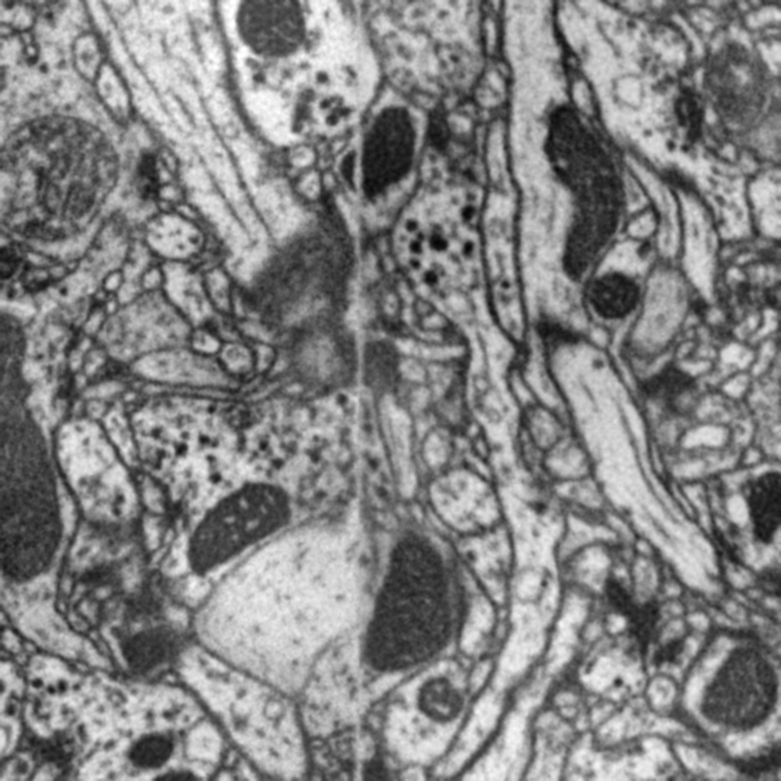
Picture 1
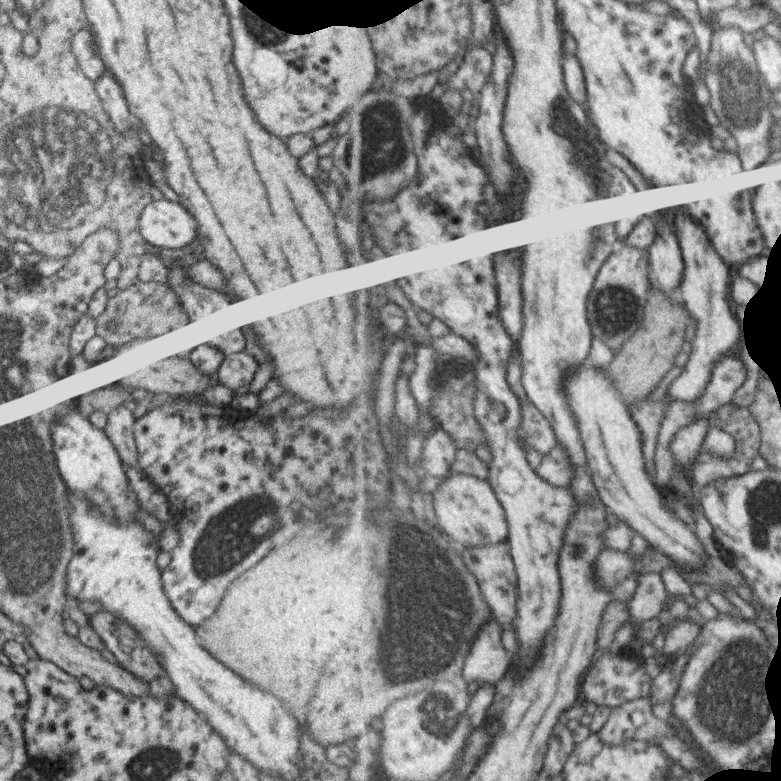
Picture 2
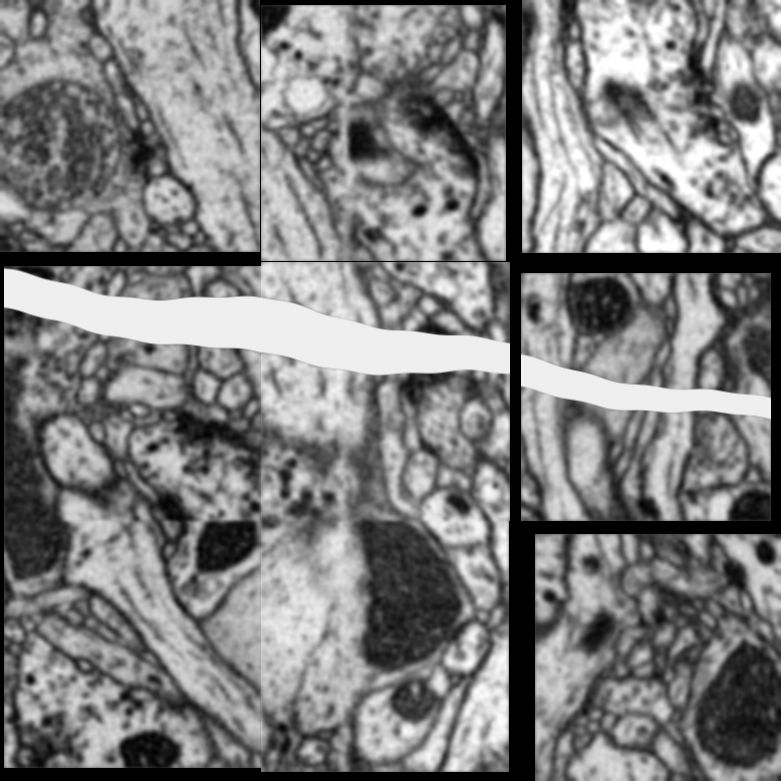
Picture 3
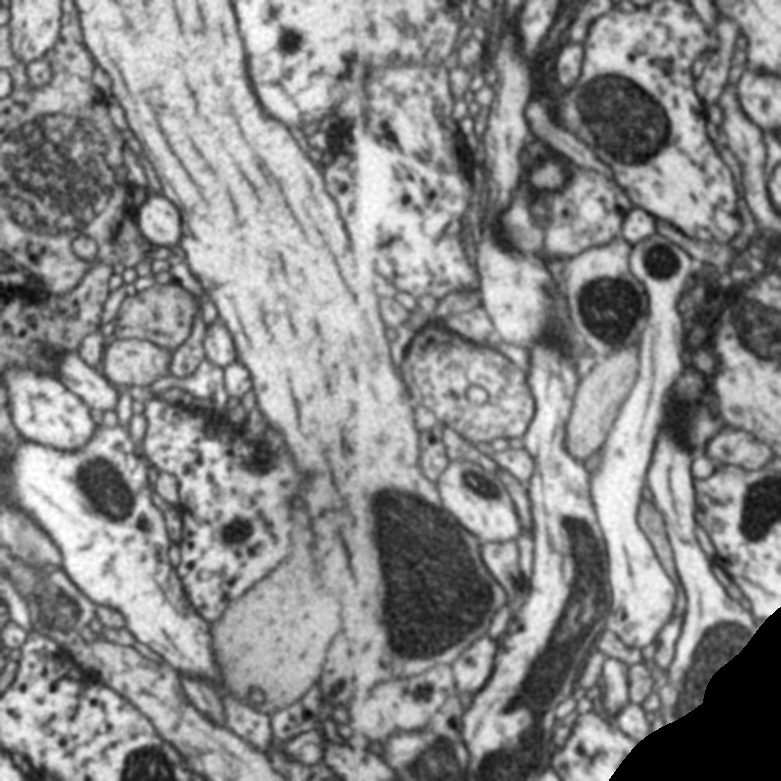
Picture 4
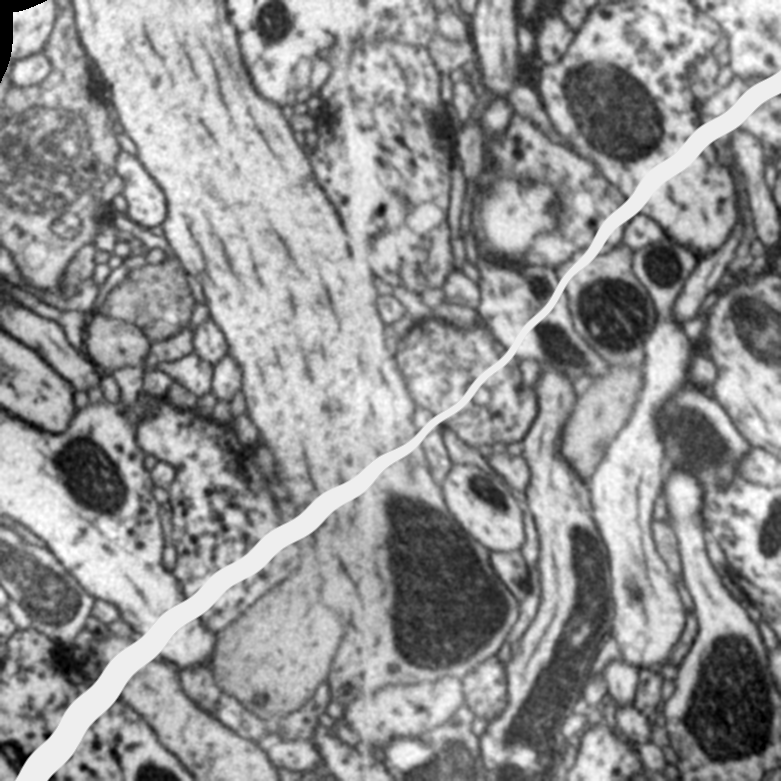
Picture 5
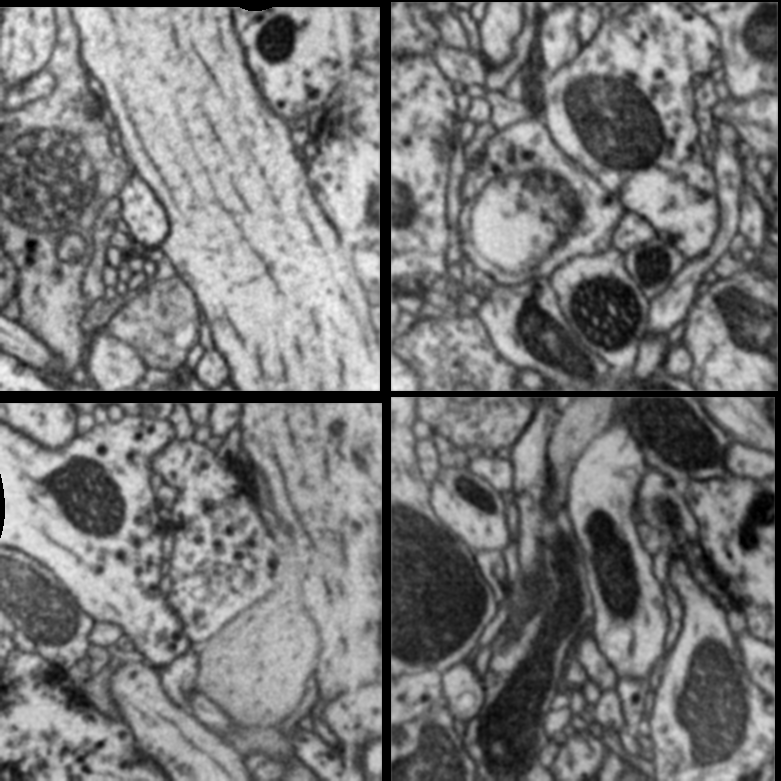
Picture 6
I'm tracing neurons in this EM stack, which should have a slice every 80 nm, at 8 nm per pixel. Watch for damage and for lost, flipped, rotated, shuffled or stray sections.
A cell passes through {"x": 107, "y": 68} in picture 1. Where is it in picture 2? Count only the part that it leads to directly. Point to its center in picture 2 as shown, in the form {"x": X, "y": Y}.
{"x": 112, "y": 98}

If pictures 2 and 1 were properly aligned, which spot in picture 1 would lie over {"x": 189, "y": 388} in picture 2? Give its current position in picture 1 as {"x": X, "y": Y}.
{"x": 186, "y": 380}

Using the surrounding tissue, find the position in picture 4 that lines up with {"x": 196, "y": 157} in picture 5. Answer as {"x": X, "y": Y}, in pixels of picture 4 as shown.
{"x": 208, "y": 170}

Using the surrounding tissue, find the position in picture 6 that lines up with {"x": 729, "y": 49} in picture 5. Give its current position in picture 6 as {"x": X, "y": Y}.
{"x": 731, "y": 58}

